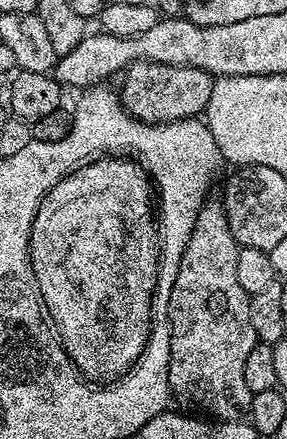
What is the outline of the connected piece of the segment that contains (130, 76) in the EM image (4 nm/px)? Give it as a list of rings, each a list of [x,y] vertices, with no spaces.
[[[132,63],[123,78],[125,84],[119,87],[121,101],[125,110],[142,123],[170,123],[200,116],[207,101],[211,101],[214,81],[214,76],[208,75],[203,69],[162,63]]]

